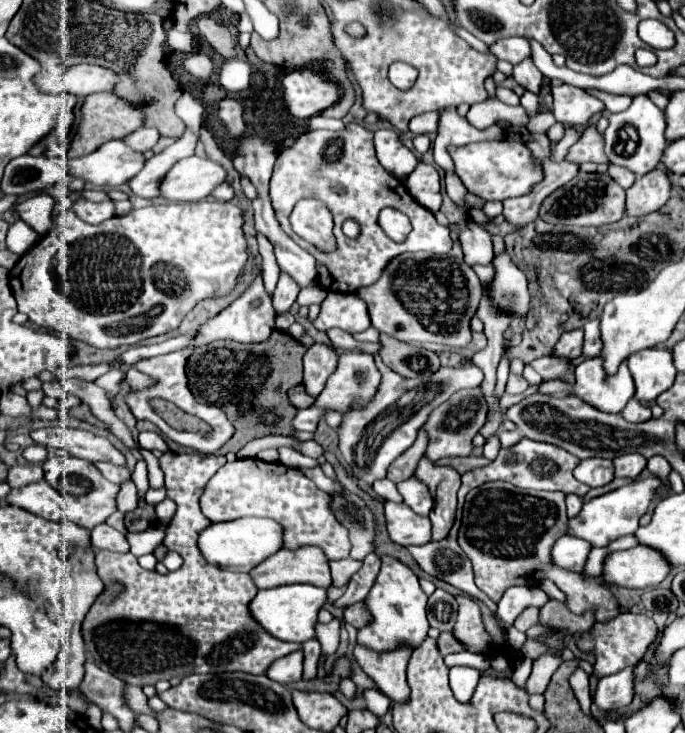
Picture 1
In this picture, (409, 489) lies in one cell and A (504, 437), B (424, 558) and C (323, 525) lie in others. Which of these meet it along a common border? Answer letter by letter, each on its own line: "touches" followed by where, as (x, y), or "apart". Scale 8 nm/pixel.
A: apart
B: apart
C: apart

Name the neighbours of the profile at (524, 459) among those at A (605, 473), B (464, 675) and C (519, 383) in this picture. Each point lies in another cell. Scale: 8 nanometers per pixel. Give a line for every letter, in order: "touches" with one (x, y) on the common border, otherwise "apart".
A: touches (576, 478)
B: apart
C: apart

